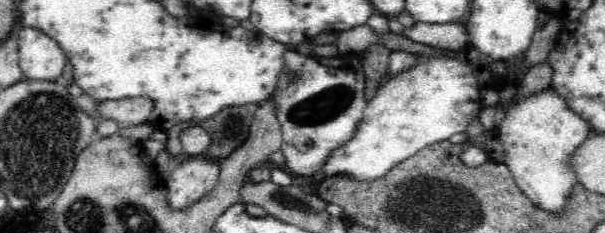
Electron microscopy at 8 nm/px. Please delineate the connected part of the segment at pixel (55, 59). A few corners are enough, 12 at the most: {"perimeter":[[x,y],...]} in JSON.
{"perimeter":[[34,28],[18,34],[24,80],[56,82],[66,56]]}

